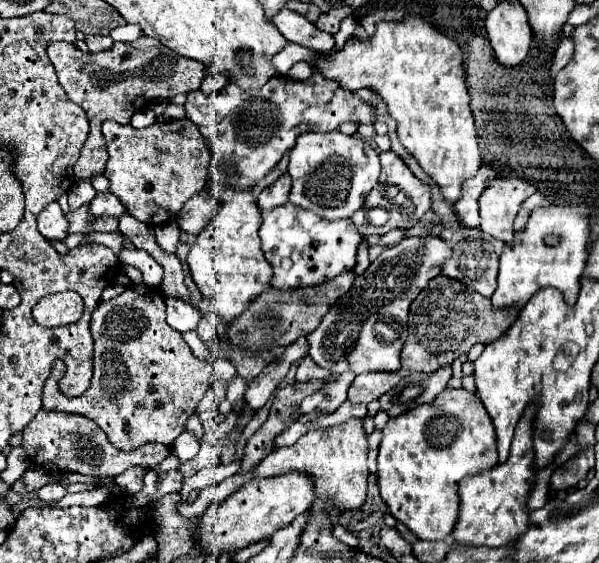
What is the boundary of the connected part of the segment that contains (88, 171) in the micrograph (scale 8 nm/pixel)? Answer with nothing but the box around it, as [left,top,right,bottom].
[48,36,208,180]

